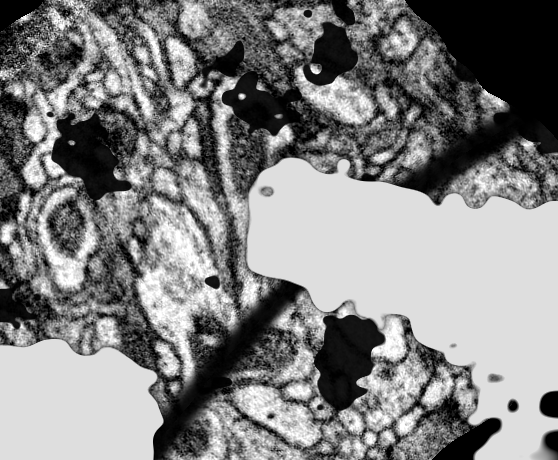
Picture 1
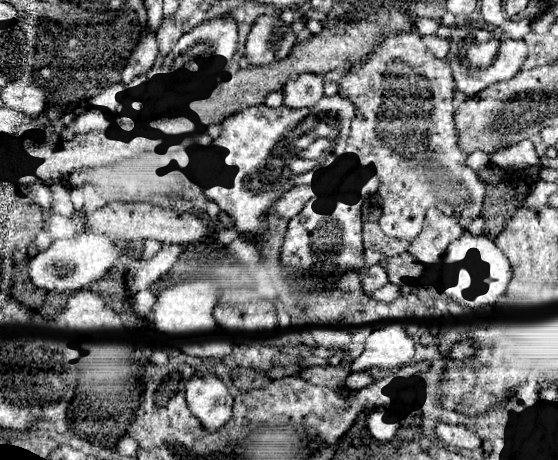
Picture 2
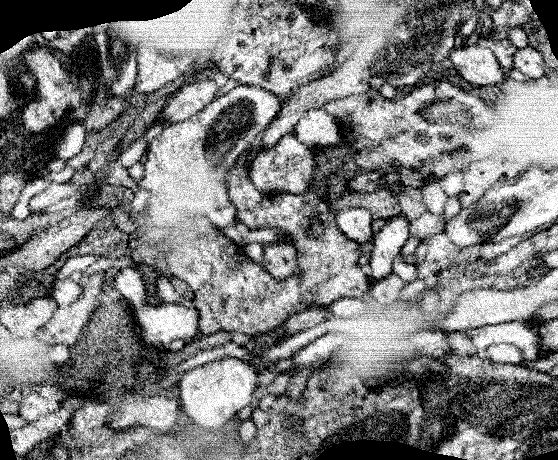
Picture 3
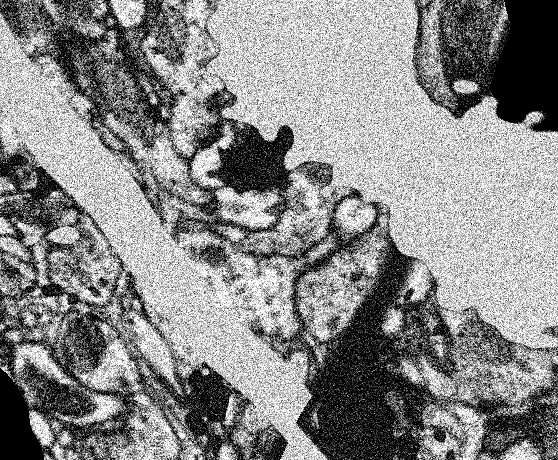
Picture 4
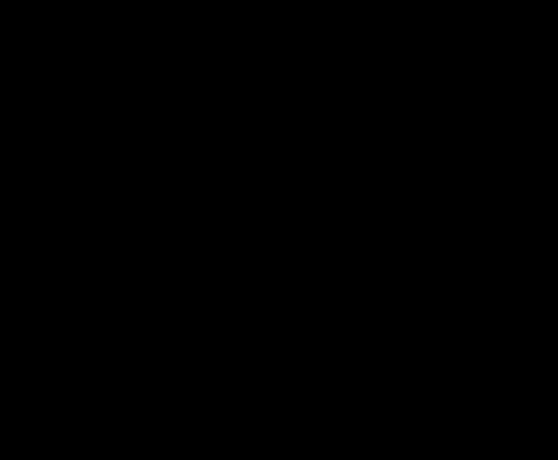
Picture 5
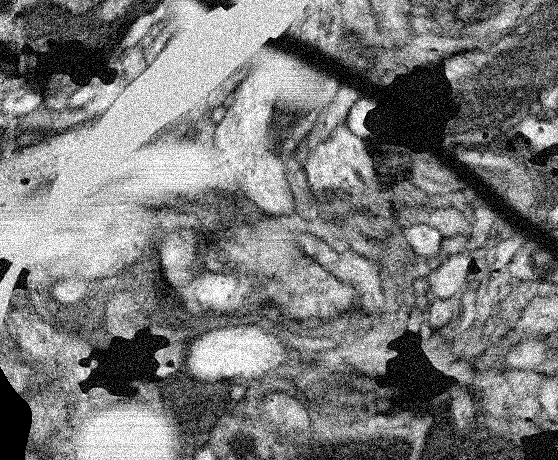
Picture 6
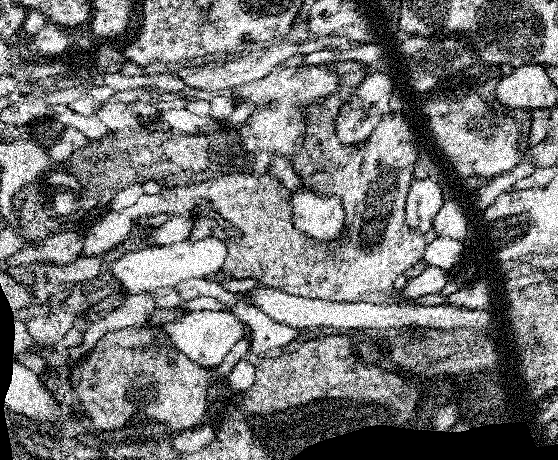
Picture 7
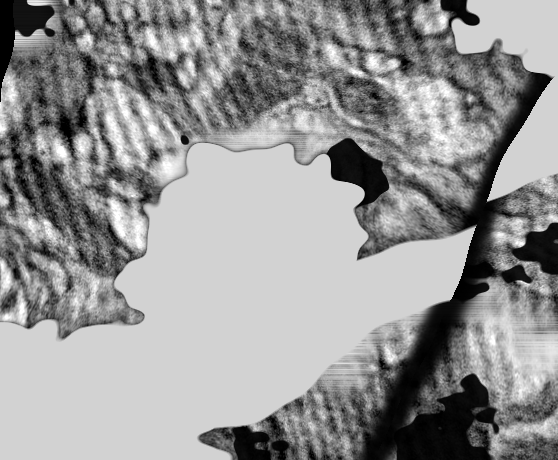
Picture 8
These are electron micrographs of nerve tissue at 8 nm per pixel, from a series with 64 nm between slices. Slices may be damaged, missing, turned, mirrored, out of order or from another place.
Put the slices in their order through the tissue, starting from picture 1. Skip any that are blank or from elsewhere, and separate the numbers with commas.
1, 8, 2, 6, 3, 4, 7

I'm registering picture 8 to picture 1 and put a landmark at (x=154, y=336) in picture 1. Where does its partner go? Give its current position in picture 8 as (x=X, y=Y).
(x=401, y=65)

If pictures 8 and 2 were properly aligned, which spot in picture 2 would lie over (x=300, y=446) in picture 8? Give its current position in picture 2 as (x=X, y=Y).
(x=332, y=429)

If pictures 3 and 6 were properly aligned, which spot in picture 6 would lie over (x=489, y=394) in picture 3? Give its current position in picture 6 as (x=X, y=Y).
(x=494, y=445)

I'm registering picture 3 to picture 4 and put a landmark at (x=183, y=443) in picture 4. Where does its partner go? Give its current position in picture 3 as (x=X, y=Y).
(x=95, y=139)

